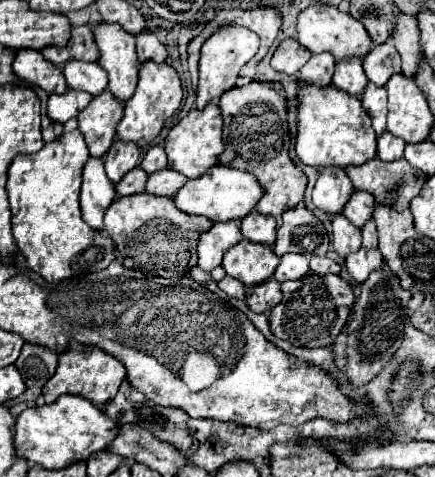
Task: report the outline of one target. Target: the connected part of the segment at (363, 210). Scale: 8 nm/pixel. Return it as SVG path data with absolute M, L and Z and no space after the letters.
M355 190L351 194L351 202L347 202L347 210L343 210L343 216L357 228L365 226L367 220L373 218L373 210L375 210L375 200L371 198L371 194L359 194L359 190Z

